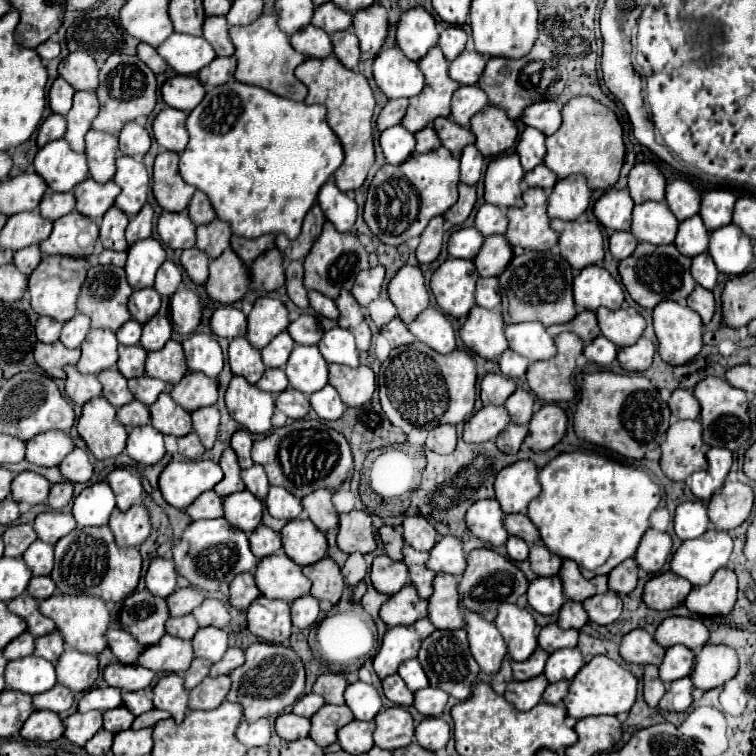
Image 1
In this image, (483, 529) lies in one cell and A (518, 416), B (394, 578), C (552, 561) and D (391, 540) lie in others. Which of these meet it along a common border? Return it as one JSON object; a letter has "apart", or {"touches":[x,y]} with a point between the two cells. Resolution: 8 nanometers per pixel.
{"A":"apart","B":"apart","C":"apart","D":"apart"}

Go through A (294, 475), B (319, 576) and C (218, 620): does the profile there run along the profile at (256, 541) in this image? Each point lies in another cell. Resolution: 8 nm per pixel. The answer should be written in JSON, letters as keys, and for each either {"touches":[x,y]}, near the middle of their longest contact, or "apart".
{"A":"apart","B":"apart","C":"apart"}

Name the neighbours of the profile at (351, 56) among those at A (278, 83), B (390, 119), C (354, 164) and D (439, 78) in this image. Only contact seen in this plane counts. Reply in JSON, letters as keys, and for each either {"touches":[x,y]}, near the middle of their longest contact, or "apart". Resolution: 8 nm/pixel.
{"A":"apart","B":"apart","C":{"touches":[342,63]},"D":"apart"}

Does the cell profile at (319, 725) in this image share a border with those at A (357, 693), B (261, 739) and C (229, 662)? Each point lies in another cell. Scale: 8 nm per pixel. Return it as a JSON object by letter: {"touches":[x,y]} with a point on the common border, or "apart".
{"A":{"touches":[350,709]},"B":"apart","C":"apart"}

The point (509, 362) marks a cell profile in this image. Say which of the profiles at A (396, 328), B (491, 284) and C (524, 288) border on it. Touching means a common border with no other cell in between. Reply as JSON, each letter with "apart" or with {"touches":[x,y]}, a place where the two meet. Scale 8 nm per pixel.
{"A":"apart","B":"apart","C":"apart"}

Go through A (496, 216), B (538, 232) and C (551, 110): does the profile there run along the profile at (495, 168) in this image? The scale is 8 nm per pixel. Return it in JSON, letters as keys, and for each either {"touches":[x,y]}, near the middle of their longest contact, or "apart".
{"A":{"touches":[496,205]},"B":{"touches":[522,200]},"C":"apart"}

